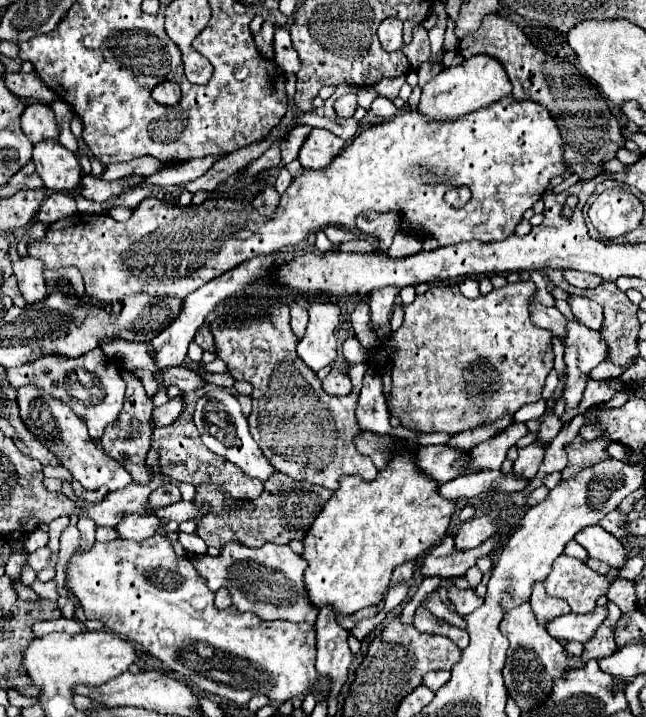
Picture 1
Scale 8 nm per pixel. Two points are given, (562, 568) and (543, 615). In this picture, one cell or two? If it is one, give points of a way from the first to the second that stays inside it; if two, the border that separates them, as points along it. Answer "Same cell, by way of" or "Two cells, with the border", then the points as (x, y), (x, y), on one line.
Two cells, with the border (543, 581), (545, 591), (550, 596), (566, 600), (566, 602), (570, 605), (571, 611)

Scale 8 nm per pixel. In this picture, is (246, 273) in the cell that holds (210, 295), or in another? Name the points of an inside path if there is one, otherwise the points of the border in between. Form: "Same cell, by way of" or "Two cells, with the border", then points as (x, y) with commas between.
Same cell, by way of (228, 287)

